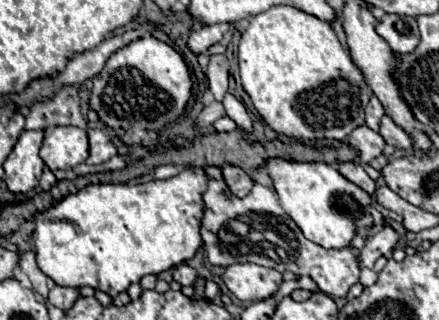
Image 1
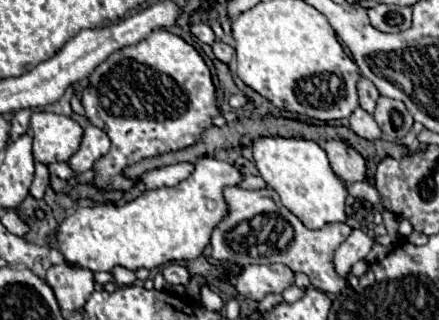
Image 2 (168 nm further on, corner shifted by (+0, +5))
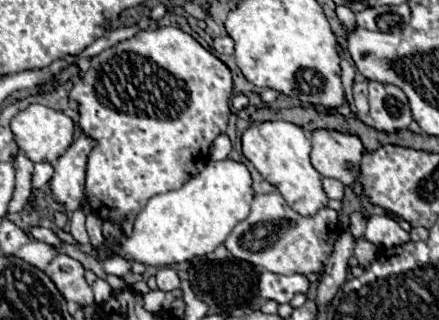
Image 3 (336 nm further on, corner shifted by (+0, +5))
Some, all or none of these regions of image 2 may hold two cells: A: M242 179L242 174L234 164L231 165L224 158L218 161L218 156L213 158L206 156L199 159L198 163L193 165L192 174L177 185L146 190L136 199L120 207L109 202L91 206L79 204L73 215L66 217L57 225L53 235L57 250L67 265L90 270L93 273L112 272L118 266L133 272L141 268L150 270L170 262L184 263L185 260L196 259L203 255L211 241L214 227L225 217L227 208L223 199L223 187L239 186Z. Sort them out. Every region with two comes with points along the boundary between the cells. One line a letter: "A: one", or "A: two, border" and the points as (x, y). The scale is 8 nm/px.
A: one

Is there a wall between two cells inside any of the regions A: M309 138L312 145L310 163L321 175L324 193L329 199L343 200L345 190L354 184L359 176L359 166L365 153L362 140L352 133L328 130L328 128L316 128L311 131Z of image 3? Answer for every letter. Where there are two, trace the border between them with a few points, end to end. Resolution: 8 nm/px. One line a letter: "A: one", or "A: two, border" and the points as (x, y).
A: two, border (321, 177), (335, 178), (346, 188)

